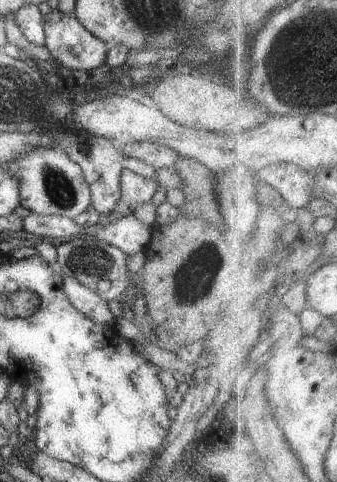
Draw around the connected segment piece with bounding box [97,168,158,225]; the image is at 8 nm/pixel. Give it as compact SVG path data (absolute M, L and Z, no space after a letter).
M124 168L121 174L120 200L112 212L100 216L100 221L97 224L107 225L122 220L125 216L132 215L138 204L150 200L156 194L157 186L156 178L146 178Z

